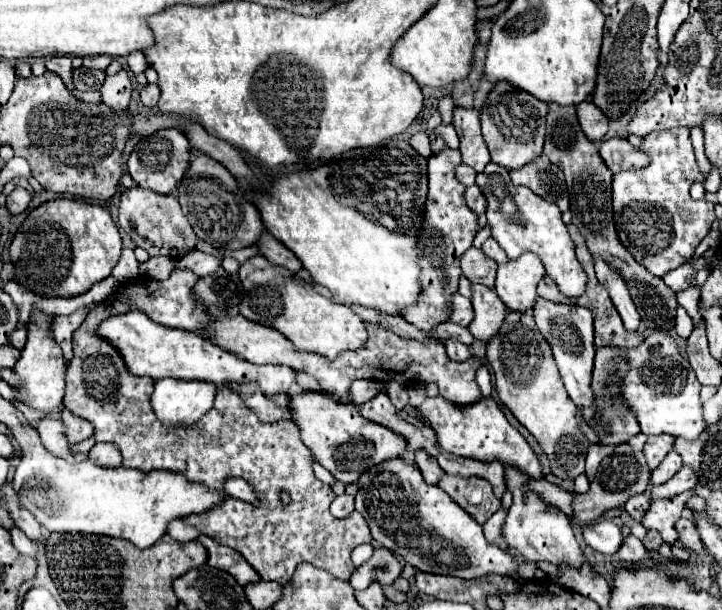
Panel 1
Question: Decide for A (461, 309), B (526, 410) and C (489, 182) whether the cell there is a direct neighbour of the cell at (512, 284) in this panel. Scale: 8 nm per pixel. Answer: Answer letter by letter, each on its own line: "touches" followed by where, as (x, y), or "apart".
A: apart
B: touches (518, 310)
C: touches (533, 253)

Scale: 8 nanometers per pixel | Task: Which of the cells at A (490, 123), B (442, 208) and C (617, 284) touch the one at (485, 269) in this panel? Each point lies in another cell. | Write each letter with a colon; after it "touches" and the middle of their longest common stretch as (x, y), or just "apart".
A: apart
B: touches (459, 260)
C: apart

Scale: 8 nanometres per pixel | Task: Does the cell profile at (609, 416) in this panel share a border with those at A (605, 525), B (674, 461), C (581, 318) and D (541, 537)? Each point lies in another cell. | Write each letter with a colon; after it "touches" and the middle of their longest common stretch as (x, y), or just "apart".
A: apart
B: apart
C: touches (591, 388)
D: apart

